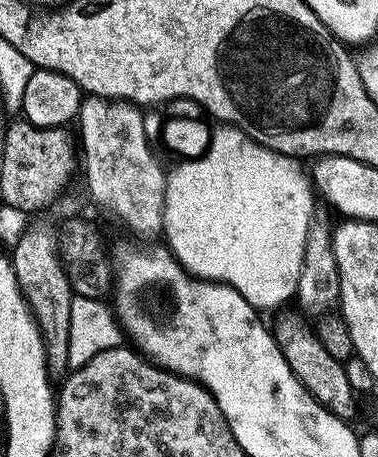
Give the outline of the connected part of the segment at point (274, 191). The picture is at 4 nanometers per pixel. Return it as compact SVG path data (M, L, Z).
M217 126L212 129L212 136L210 138L209 148L202 154L202 156L198 157L197 159L182 159L180 161L181 165L178 166L174 172L170 171L168 173L167 179L165 181L165 219L163 221L163 228L164 231L173 232L173 242L171 241L171 249L174 255L177 258L178 263L182 265L182 267L189 272L190 275L195 277L200 277L203 280L211 280L219 284L229 284L234 288L243 299L246 300L252 308L256 308L258 310L264 310L264 308L277 308L280 309L282 306L280 304L285 304L294 299L297 294L297 283L299 282L300 278L300 270L303 266L304 262L304 250L305 244L311 239L311 233L309 233L309 219L313 216L313 196L315 197L315 188L314 185L311 183L310 177L307 175L306 169L305 172L303 169L300 168L298 161L294 159L292 156L284 156L281 152L273 152L270 148L264 148L259 142L255 142L248 136L247 133L241 131L240 128L236 126Z

